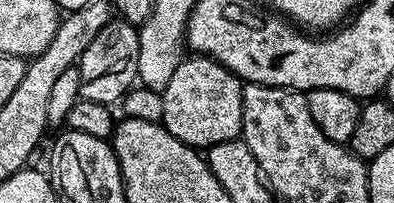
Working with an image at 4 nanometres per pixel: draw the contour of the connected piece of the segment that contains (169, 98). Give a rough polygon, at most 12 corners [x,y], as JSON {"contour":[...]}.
{"contour":[[183,58],[162,126],[195,149],[242,133],[243,80]]}

